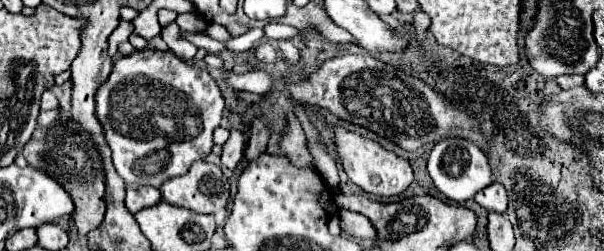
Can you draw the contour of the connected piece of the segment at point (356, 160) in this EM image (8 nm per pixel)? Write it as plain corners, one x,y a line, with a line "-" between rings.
334,127
334,147
338,151
338,159
340,159
346,175
360,189
364,189
368,193
374,193
374,195
380,195
380,197
400,195
414,181
412,169
410,169
406,159
402,159
394,151
388,151
380,143
366,139
358,133
352,133
352,131
342,129
342,127

